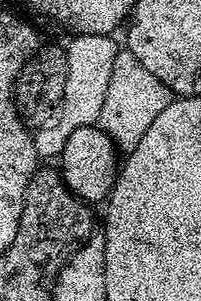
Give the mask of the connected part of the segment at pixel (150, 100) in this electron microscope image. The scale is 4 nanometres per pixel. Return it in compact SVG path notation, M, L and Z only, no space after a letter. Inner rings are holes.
M121 49L113 63L112 75L108 82L101 118L101 127L114 140L115 145L124 152L129 152L139 144L140 138L152 121L170 104L174 96L172 90L162 80L156 78L129 49Z

